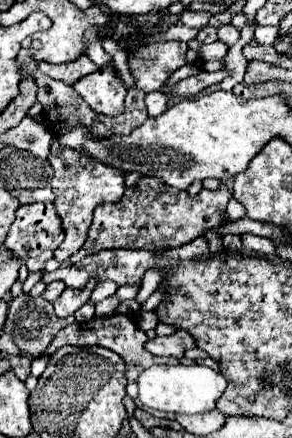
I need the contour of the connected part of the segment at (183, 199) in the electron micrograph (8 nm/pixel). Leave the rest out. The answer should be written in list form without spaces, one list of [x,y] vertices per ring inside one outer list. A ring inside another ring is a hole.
[[[144,177],[140,187],[128,189],[118,203],[106,203],[96,207],[87,239],[82,249],[70,257],[70,262],[77,263],[102,249],[160,251],[170,247],[182,247],[184,243],[190,243],[196,237],[204,235],[208,229],[214,229],[224,223],[224,211],[230,197],[232,193],[226,185],[220,185],[216,191],[202,189],[196,197],[190,197],[186,191],[162,187],[162,181],[156,177]],[[160,189],[164,191],[160,193]]]

